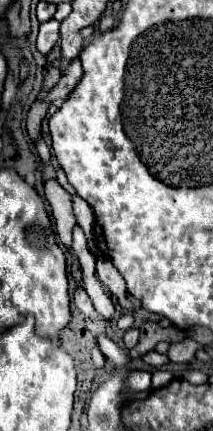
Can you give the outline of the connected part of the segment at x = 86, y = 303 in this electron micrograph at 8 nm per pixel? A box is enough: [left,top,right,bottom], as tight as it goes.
[73,289,101,319]

